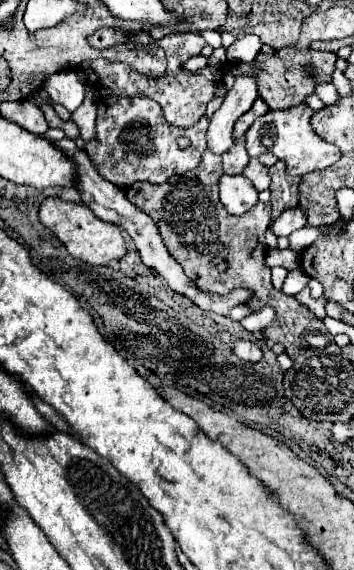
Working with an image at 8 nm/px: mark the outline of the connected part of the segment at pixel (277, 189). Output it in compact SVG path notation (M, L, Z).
M278 161L274 167L270 167L270 193L272 193L272 219L276 221L276 217L298 205L298 183L300 177L290 177L284 169L284 163Z

